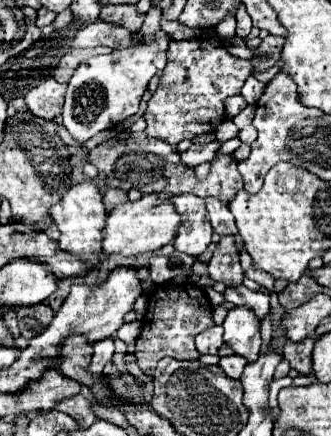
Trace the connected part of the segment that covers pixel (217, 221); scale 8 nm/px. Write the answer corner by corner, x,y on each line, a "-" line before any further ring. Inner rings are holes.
211,197
211,199
205,199
207,201
207,211
209,211
209,217
211,217
211,225
215,229
215,233
219,233
221,237
225,235
235,235
235,243
237,243
237,251
241,253
243,251
243,245
239,241
239,235
237,235
237,227
235,227
235,219
229,211
229,207
225,203
221,203
219,199

